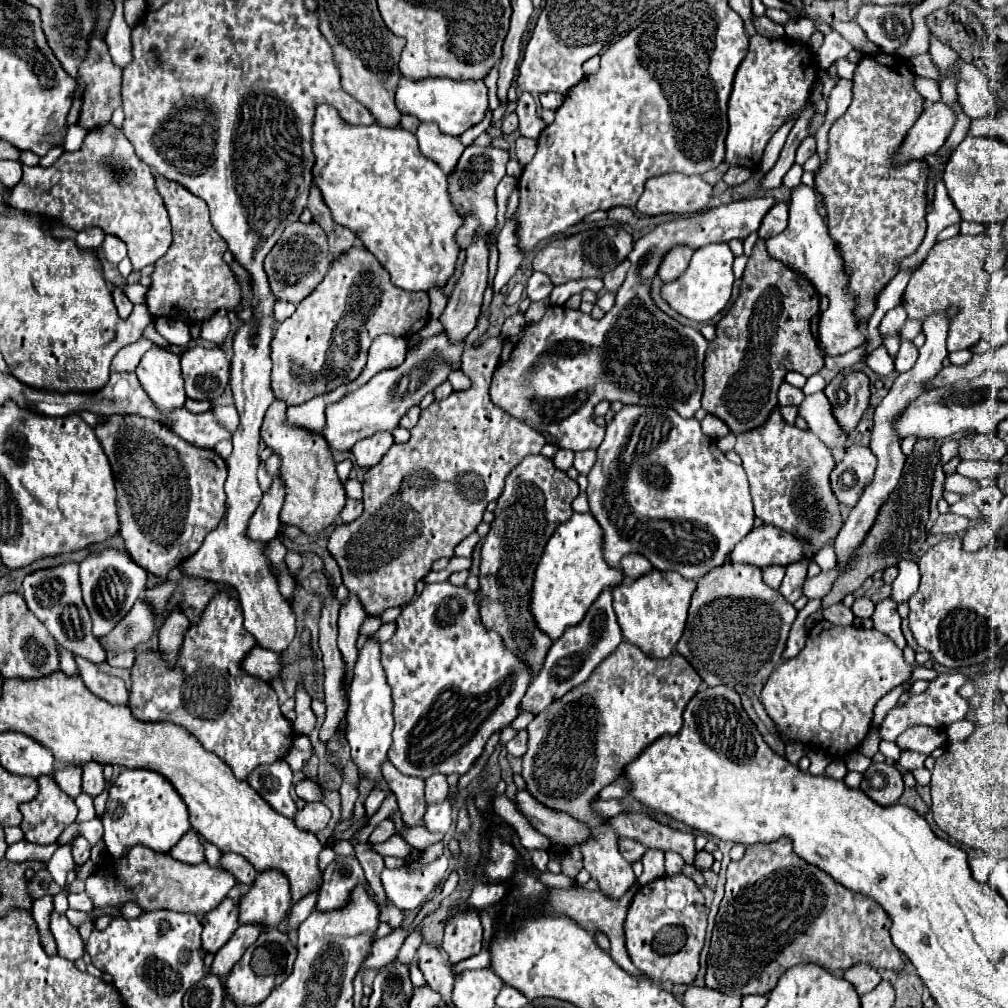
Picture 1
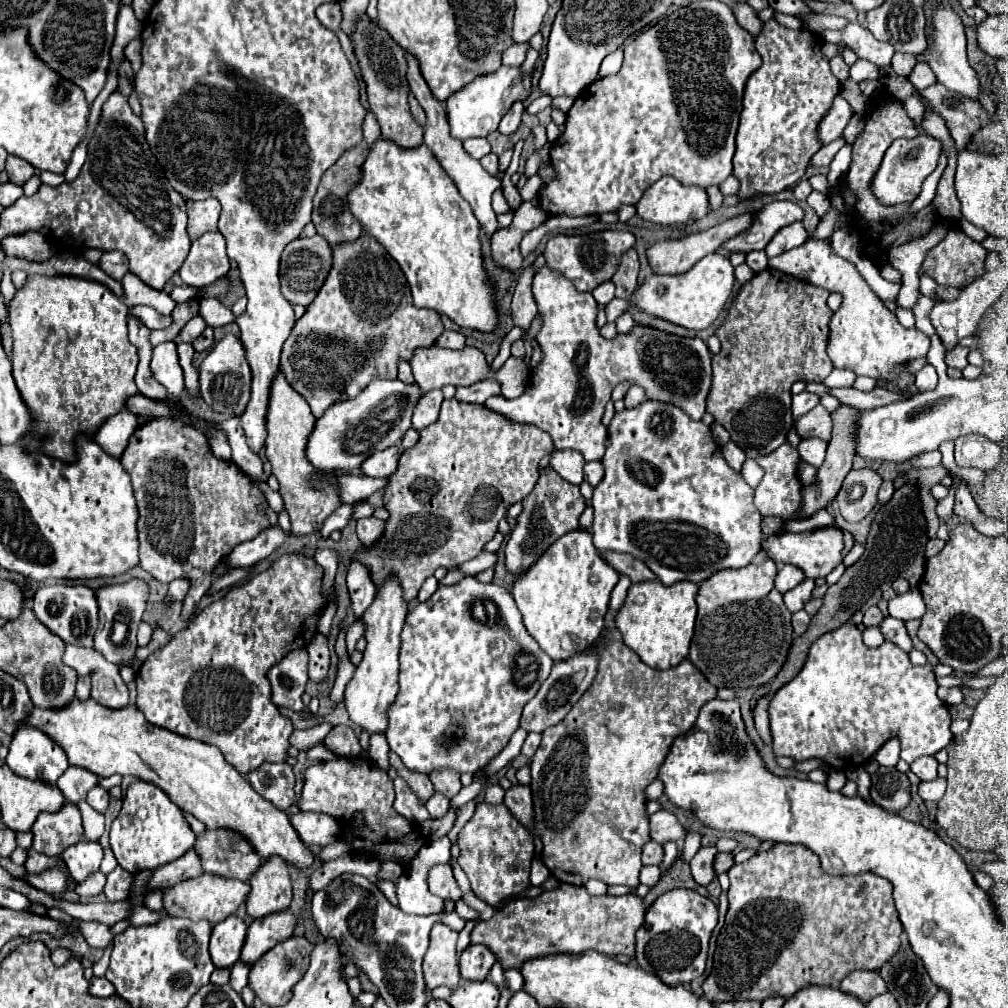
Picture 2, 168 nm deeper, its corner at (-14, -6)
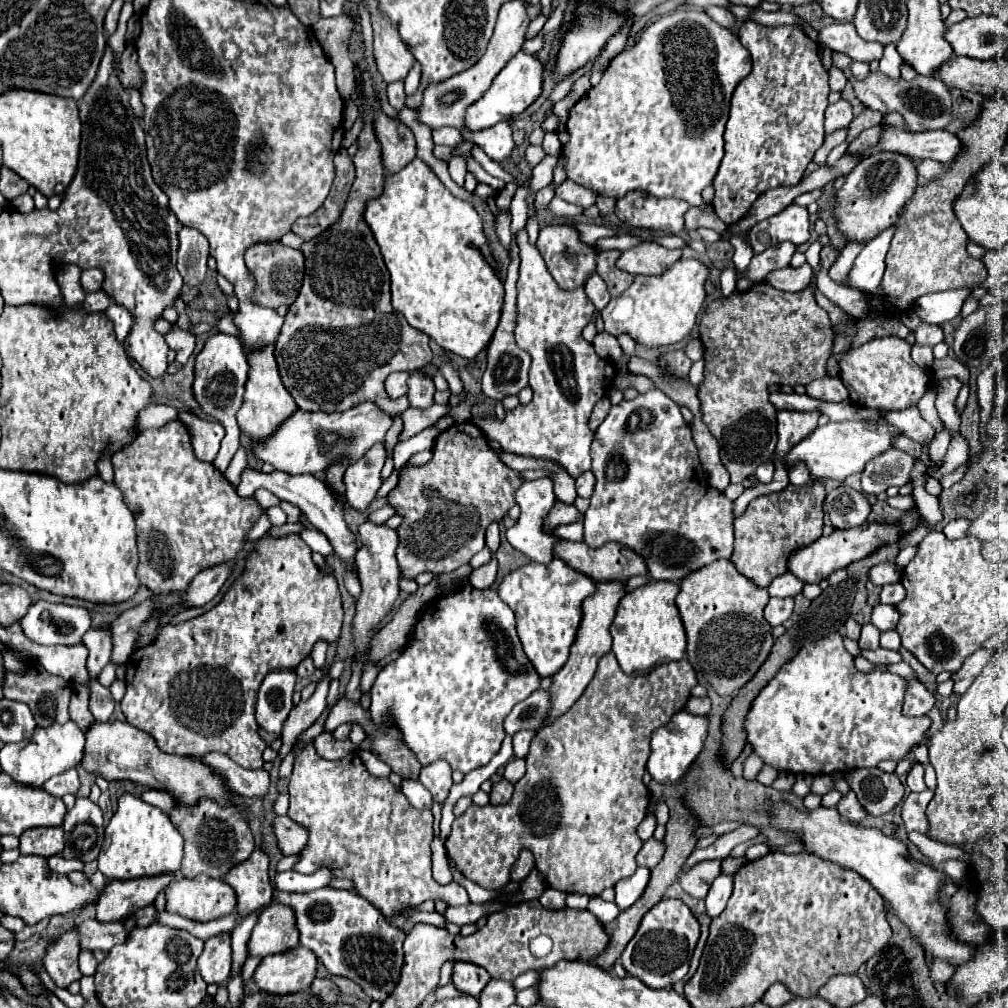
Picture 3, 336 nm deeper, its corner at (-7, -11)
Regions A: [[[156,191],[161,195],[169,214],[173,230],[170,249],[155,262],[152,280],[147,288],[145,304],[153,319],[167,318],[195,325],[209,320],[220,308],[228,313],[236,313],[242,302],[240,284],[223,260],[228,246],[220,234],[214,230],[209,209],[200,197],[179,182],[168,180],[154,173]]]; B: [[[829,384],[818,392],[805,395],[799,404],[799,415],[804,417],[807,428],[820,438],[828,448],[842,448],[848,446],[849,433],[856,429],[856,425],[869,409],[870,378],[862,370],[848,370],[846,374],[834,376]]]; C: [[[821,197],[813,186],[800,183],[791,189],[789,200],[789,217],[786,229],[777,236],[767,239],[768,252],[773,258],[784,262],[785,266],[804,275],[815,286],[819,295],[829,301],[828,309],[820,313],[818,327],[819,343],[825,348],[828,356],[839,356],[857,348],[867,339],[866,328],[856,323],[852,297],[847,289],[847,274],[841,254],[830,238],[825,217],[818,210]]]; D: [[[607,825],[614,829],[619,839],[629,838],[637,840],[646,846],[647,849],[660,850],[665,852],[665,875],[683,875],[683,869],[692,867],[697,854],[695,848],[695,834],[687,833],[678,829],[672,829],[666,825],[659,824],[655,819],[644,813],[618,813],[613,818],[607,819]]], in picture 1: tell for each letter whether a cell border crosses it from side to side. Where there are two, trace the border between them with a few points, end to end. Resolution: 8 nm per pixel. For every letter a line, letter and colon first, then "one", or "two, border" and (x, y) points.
A: one
B: two, border (823, 390), (822, 392), (832, 408), (832, 415), (836, 422), (843, 431), (848, 433)
C: one
D: two, border (665, 853), (667, 851), (674, 851), (688, 866)

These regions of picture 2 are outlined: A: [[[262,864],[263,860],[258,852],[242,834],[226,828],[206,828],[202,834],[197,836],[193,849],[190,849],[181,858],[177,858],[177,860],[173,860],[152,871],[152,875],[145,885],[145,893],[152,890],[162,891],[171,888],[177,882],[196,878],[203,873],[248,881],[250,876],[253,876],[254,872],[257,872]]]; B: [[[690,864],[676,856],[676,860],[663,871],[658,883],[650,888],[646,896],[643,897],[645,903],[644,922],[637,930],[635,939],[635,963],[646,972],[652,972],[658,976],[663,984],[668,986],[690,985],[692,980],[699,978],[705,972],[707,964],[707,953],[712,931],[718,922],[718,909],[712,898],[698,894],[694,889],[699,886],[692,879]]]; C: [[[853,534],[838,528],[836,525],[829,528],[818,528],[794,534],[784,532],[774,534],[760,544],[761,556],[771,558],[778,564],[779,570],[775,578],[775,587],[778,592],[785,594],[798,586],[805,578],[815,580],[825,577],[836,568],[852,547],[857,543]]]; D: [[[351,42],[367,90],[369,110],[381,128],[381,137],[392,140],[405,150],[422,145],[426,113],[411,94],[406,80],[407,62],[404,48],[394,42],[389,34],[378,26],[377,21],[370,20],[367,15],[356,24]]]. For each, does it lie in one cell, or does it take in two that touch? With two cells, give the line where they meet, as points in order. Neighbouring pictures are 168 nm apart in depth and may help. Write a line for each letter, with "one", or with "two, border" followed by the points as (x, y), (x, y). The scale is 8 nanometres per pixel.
A: two, border (193, 849), (199, 857), (203, 872)
B: two, border (693, 889), (685, 887), (669, 889), (662, 893), (647, 908), (647, 911)
C: two, border (779, 566), (791, 563), (806, 577)
D: two, border (410, 92), (407, 96), (409, 112), (413, 119), (423, 126)

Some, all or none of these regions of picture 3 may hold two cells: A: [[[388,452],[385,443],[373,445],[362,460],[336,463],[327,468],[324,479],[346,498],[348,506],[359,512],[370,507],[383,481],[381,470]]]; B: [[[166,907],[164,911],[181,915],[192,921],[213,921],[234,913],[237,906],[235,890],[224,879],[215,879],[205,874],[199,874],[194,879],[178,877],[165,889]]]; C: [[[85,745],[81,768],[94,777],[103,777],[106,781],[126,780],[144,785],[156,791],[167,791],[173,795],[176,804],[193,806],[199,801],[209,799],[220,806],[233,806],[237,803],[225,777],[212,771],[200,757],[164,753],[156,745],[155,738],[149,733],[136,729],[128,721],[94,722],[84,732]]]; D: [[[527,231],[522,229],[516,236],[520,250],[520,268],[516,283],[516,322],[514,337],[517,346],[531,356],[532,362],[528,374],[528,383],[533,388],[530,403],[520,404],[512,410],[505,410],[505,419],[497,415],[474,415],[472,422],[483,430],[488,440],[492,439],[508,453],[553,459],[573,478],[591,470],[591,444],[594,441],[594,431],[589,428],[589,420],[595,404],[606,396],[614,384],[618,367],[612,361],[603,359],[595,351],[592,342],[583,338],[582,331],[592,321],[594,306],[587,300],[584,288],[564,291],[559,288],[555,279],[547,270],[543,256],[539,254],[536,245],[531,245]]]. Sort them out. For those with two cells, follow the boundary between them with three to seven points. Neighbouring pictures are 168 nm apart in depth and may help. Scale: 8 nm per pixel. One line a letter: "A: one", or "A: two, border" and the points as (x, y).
A: two, border (347, 463), (342, 476), (343, 494)
B: one
C: one
D: one

